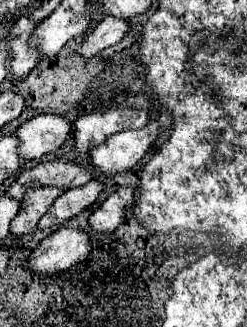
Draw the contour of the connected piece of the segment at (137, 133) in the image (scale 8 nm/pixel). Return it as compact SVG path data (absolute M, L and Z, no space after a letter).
M152 121L142 129L114 133L104 143L100 143L100 147L94 147L90 151L90 161L106 175L132 169L148 151L148 147L156 141L160 131L162 127Z

